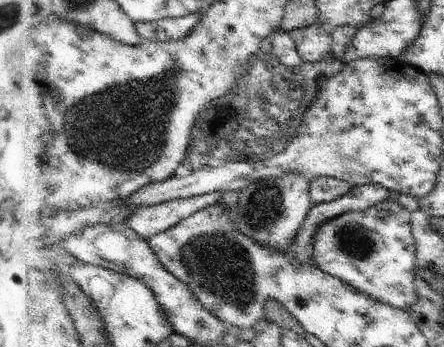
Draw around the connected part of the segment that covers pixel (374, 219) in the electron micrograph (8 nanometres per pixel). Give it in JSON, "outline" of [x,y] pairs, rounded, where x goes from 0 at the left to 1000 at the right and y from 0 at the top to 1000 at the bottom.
{"outline":[[[883,573],[833,605],[752,628],[730,646],[712,680],[712,761],[739,790],[865,876],[926,896],[946,870],[937,824],[941,744],[928,634],[930,614]]]}

